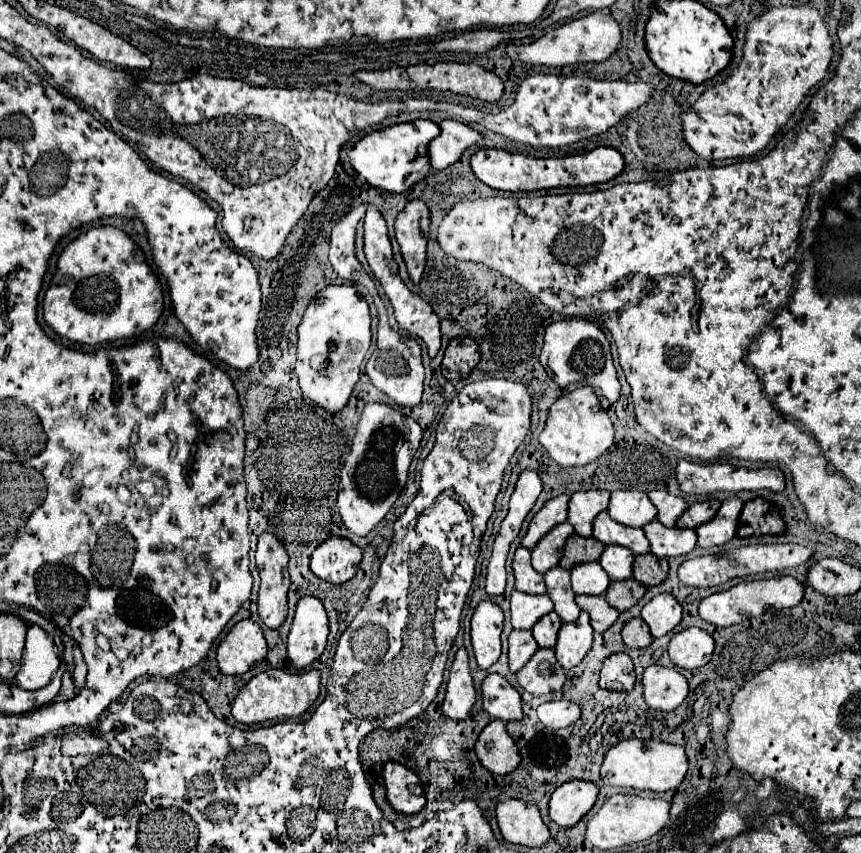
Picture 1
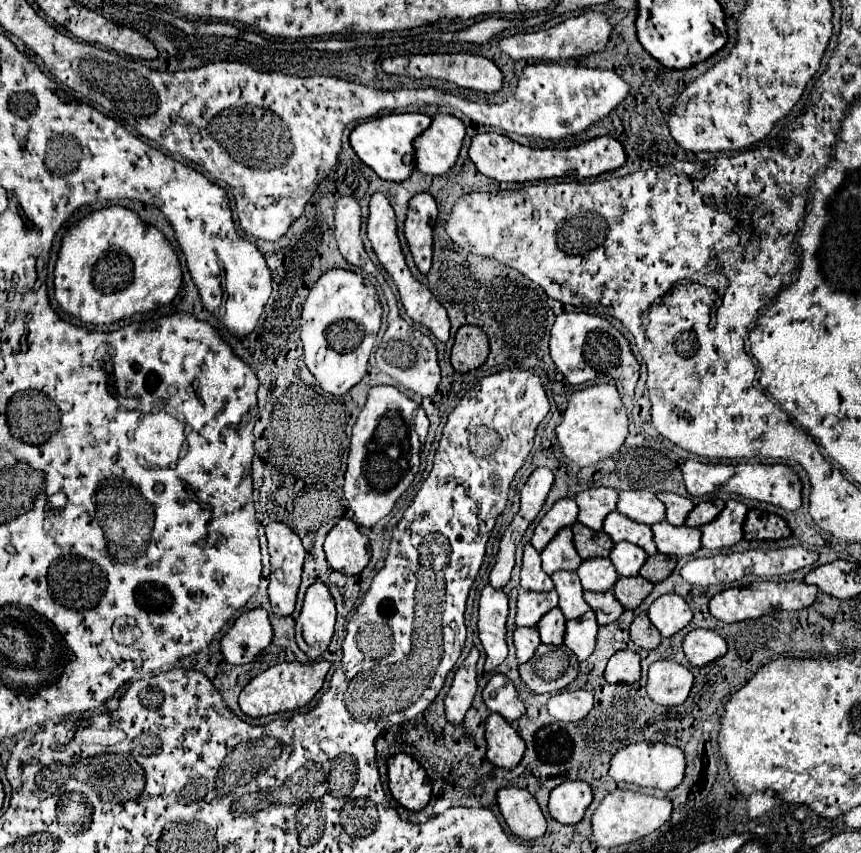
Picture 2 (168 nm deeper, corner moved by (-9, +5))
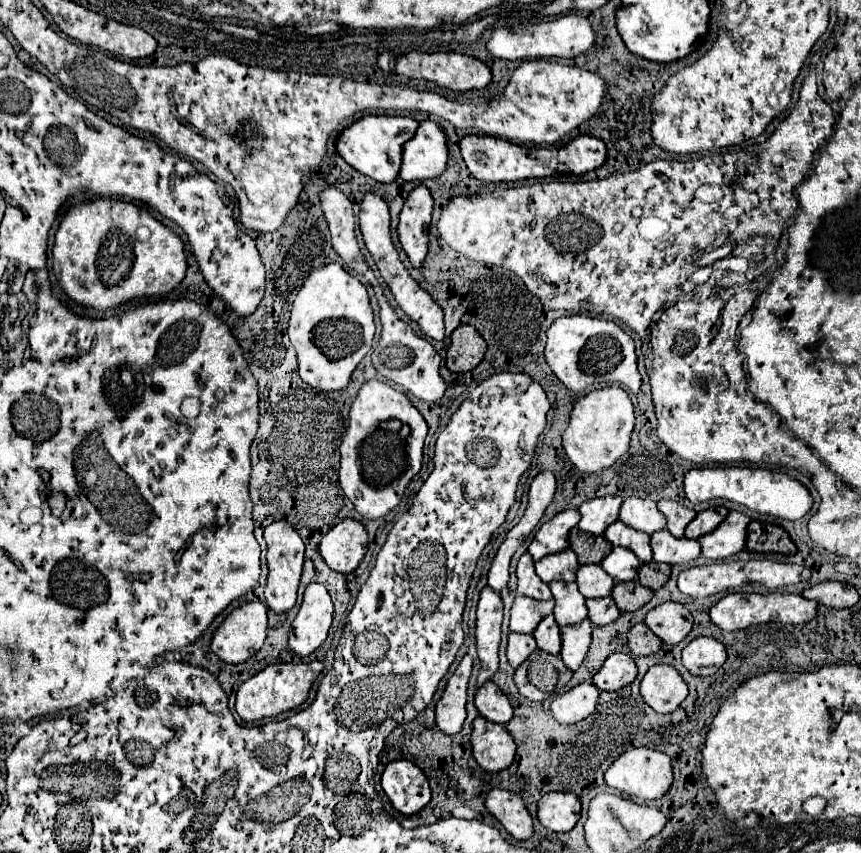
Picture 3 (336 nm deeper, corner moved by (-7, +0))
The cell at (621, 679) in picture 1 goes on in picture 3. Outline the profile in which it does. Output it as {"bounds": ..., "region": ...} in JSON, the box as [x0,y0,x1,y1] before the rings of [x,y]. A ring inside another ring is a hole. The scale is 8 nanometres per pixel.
{"bounds":[592,652,638,690],"region":[[[614,652],[606,658],[606,662],[594,674],[592,680],[600,690],[620,690],[620,688],[628,686],[630,682],[634,682],[636,674],[638,674],[638,668],[636,668],[632,656]]]}

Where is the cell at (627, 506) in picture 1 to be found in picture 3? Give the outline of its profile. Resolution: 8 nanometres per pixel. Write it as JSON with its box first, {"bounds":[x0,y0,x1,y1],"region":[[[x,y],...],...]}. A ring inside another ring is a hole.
{"bounds":[620,498,666,534],"region":[[[626,498],[620,508],[620,520],[626,526],[632,526],[646,534],[654,534],[666,528],[666,518],[662,518],[662,512],[656,508],[656,502],[648,498]]]}

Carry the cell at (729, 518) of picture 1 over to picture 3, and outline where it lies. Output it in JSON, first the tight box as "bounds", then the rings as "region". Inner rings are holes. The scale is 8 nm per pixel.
{"bounds":[698,510,750,560],"region":[[[732,510],[714,532],[698,538],[698,542],[702,544],[702,556],[708,560],[722,560],[742,552],[746,546],[748,524],[750,516]]]}

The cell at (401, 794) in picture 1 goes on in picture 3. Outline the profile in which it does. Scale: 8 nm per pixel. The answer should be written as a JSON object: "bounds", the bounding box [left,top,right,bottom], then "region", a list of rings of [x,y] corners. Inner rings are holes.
{"bounds":[382,760,430,816],"region":[[[394,760],[382,774],[382,788],[392,806],[412,816],[430,802],[430,786],[424,772],[410,760]]]}

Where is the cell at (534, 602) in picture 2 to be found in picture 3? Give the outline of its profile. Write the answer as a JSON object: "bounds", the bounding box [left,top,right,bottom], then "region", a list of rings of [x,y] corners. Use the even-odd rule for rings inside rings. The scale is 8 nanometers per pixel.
{"bounds":[510,596,554,634],"region":[[[516,596],[512,610],[510,610],[510,630],[520,634],[532,634],[540,620],[548,614],[552,614],[554,602],[536,602],[526,596]]]}

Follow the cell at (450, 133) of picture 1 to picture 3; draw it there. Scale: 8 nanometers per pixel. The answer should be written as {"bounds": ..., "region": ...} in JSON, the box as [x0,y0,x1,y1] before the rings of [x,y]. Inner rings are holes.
{"bounds":[402,122,448,180],"region":[[[420,122],[414,138],[410,138],[402,150],[402,180],[426,180],[436,178],[446,170],[448,146],[446,136],[434,122]]]}

